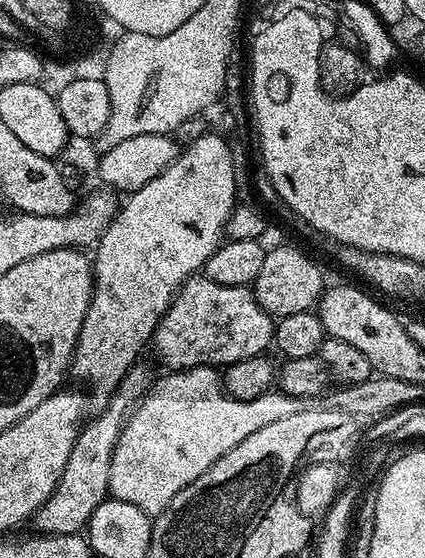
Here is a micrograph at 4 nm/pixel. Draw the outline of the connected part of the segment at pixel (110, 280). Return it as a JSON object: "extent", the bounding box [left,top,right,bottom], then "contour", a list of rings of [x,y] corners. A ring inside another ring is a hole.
{"extent":[72,135,236,401],"contour":[[[202,135],[187,145],[186,149],[178,155],[166,169],[148,181],[142,188],[129,192],[127,203],[123,202],[118,210],[114,212],[114,219],[108,225],[108,229],[102,234],[96,244],[96,250],[92,255],[92,266],[94,269],[94,296],[90,298],[88,313],[84,313],[84,325],[80,325],[80,337],[76,341],[74,350],[74,362],[72,364],[72,375],[75,375],[82,383],[90,386],[90,391],[99,401],[105,401],[117,391],[120,381],[130,372],[131,367],[139,362],[138,354],[147,350],[148,344],[154,338],[154,330],[157,329],[159,321],[164,317],[166,310],[170,308],[179,289],[186,280],[193,275],[199,274],[205,268],[208,257],[216,250],[224,239],[226,223],[236,206],[236,185],[233,181],[232,157],[229,155],[228,145],[222,135]]]}

